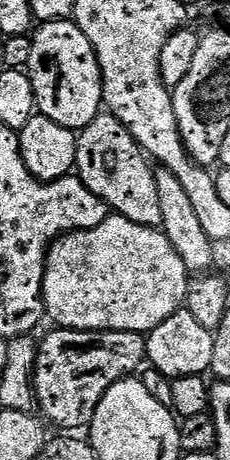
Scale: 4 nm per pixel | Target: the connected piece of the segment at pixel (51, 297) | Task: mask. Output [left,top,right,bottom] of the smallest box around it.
[43,219,191,334]

